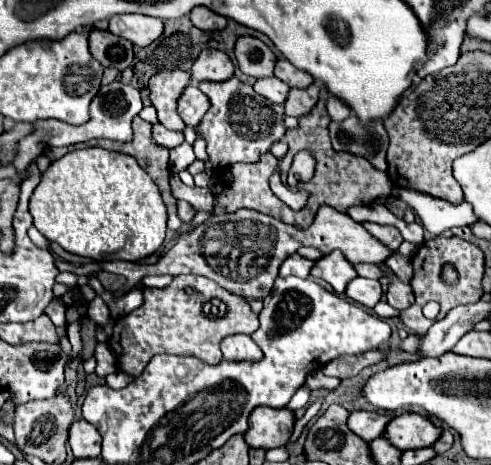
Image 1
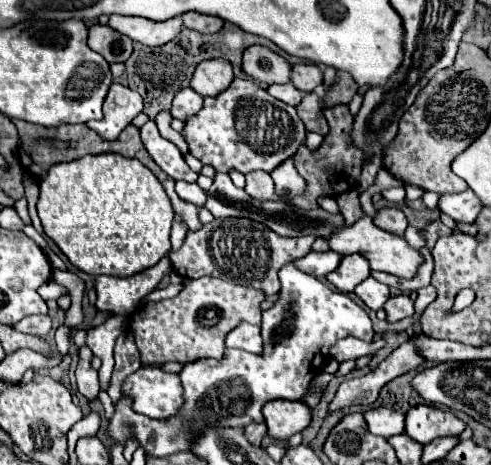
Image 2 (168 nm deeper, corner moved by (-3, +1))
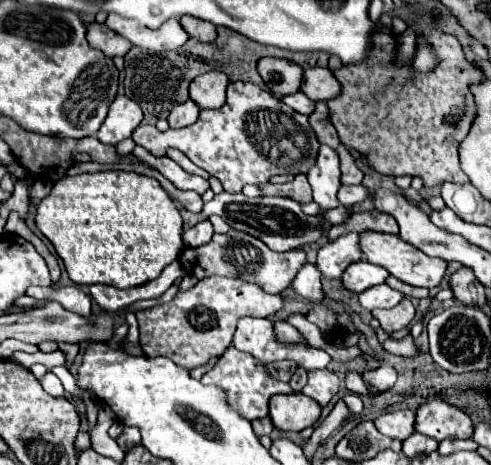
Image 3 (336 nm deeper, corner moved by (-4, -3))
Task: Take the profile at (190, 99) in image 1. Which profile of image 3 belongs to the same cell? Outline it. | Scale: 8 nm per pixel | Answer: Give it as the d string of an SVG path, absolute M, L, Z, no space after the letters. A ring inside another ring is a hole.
M188 99L188 101L176 105L176 107L170 111L168 123L170 123L170 127L174 127L174 129L186 127L186 125L190 125L190 123L194 123L194 121L198 119L198 113L200 113L200 107L198 107L192 99Z

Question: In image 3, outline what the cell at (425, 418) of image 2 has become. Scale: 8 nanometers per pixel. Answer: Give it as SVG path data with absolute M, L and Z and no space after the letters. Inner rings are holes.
M432 399L418 407L416 411L416 431L428 435L436 441L442 439L470 439L474 425L470 417L460 411L458 407L442 401Z

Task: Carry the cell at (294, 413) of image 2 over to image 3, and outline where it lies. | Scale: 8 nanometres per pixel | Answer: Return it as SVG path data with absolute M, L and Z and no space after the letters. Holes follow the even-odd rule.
M292 393L290 397L274 395L270 399L270 419L280 431L302 431L312 427L318 417L320 405L302 393Z

